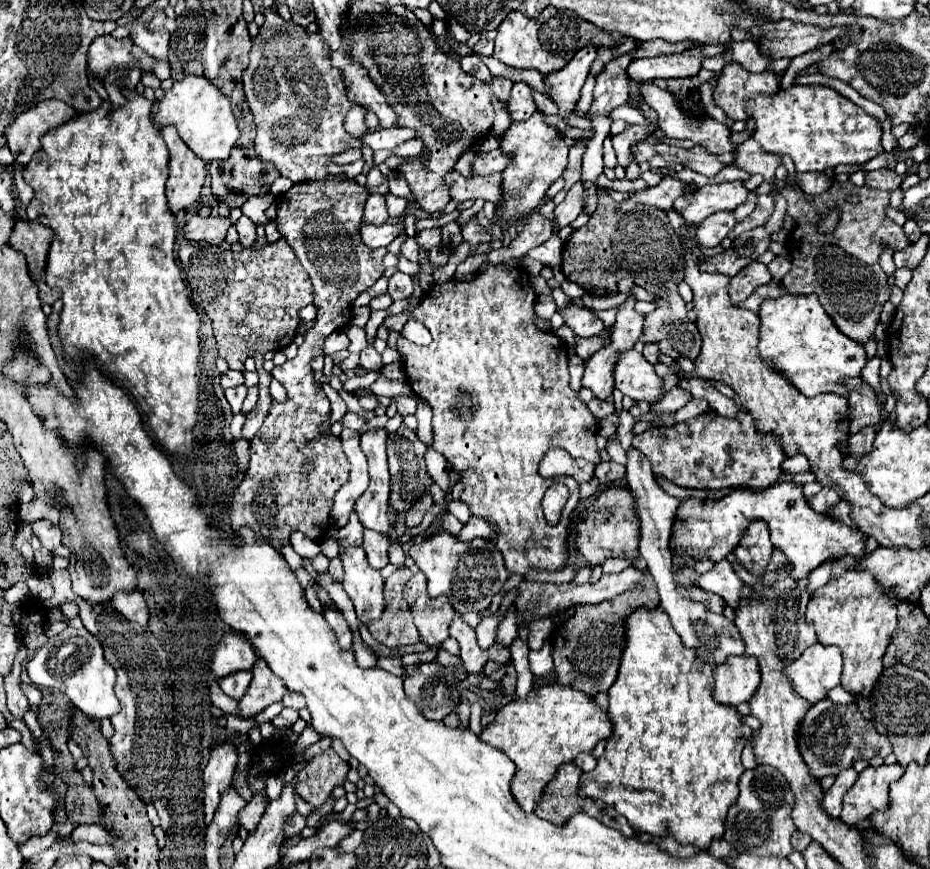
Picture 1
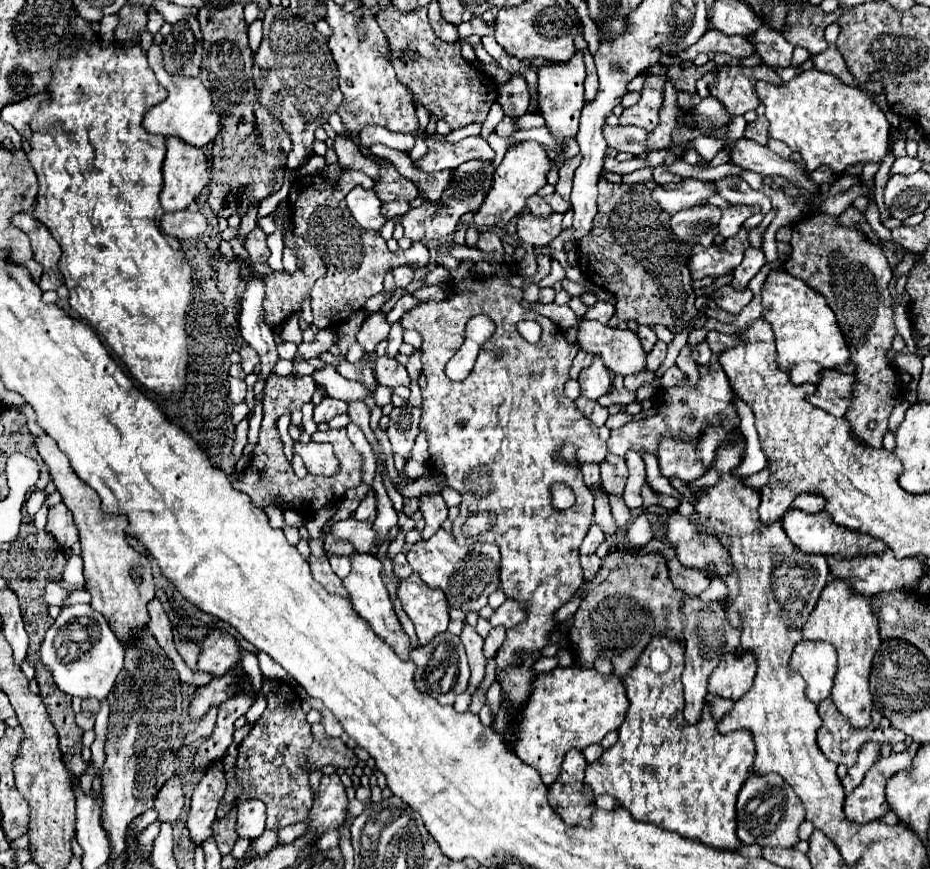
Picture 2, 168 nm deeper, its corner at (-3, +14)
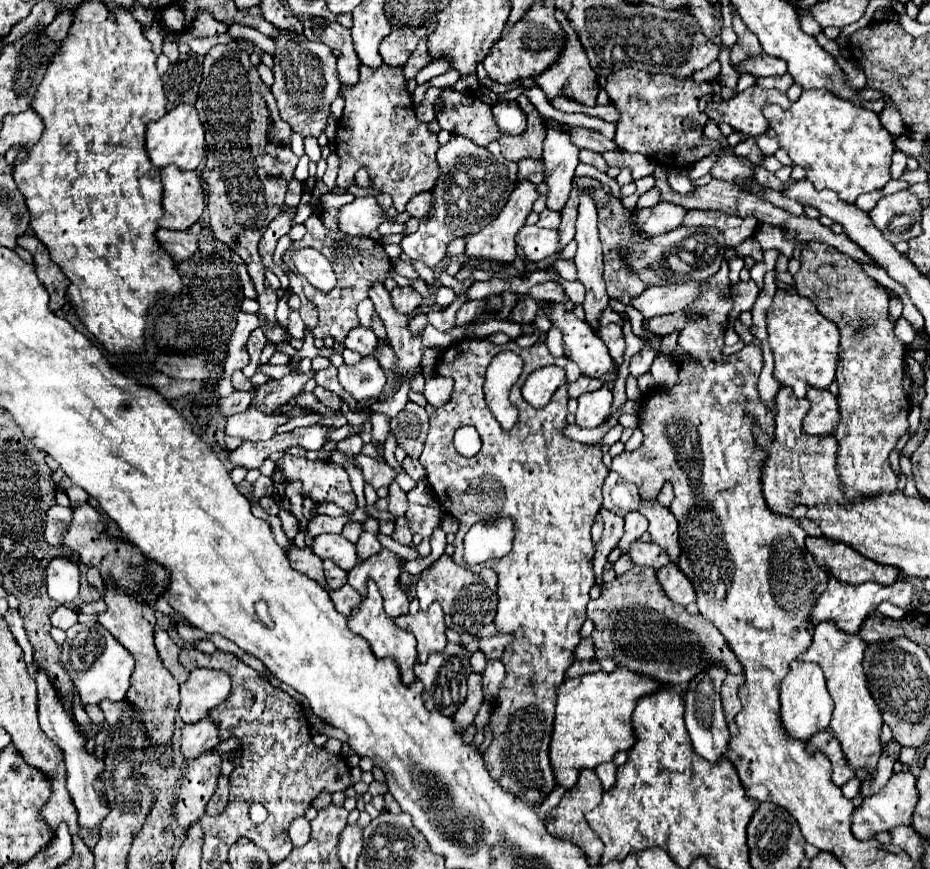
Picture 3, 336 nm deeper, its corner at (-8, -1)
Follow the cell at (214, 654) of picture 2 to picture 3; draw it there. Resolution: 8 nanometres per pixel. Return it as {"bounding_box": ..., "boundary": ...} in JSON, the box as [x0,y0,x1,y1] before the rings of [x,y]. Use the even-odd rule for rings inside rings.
{"bounding_box":[180,668,230,724],"boundary":[[[196,668],[190,672],[184,686],[180,686],[180,718],[186,724],[194,724],[202,720],[212,708],[222,704],[230,694],[230,676],[222,670],[210,670],[210,668]]]}

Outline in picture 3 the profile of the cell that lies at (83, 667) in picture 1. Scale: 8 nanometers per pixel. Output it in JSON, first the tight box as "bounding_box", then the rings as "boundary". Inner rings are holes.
{"bounding_box":[62,622,134,704],"boundary":[[[98,622],[94,624],[76,624],[66,630],[66,640],[62,644],[62,666],[70,672],[70,678],[80,694],[80,704],[100,704],[102,700],[118,702],[126,696],[130,688],[130,674],[134,668],[132,656],[126,652],[122,644]]]}

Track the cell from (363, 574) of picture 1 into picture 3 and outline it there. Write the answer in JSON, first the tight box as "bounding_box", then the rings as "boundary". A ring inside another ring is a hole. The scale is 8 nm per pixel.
{"bounding_box":[348,580,418,684],"boundary":[[[368,580],[366,596],[360,600],[358,606],[352,608],[352,612],[350,612],[350,616],[348,616],[348,626],[350,626],[356,634],[360,634],[362,638],[368,640],[368,644],[370,644],[374,656],[378,656],[378,658],[394,656],[394,658],[396,658],[396,662],[400,664],[400,670],[402,670],[402,680],[404,680],[404,684],[412,684],[412,682],[416,680],[414,670],[412,670],[412,666],[414,666],[414,662],[416,662],[416,658],[418,658],[416,640],[412,640],[412,634],[410,634],[410,632],[400,630],[400,628],[392,622],[392,618],[386,614],[384,604],[382,604],[382,596],[380,596],[378,586],[376,586],[374,580]]]}

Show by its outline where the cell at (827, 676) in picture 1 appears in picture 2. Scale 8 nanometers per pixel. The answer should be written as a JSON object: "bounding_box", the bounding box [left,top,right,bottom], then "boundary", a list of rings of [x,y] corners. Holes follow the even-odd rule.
{"bounding_box":[791,641,837,705],"boundary":[[[799,641],[791,653],[791,671],[801,673],[807,683],[809,699],[819,705],[829,697],[837,667],[837,653],[833,645],[823,641]]]}

